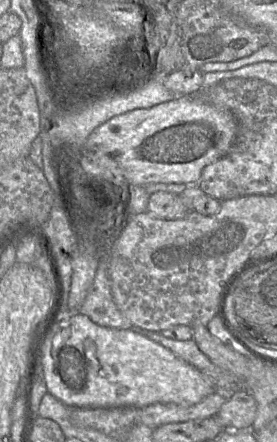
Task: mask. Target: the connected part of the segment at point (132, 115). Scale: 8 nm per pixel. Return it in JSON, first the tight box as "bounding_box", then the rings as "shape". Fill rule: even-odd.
{"bounding_box":[81,94,237,186],"shape":[[[199,94],[194,96],[177,96],[176,99],[170,102],[164,102],[155,105],[151,108],[146,109],[135,109],[124,114],[120,114],[112,117],[105,123],[98,126],[87,138],[83,148],[81,150],[100,150],[103,153],[109,154],[119,165],[122,170],[125,180],[130,186],[145,186],[147,184],[157,184],[157,183],[197,183],[201,177],[203,169],[209,164],[217,161],[218,159],[225,156],[232,145],[234,144],[237,137],[237,122],[235,117],[227,110],[214,107],[206,102],[199,99]]]}

